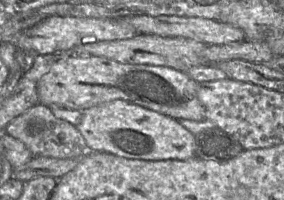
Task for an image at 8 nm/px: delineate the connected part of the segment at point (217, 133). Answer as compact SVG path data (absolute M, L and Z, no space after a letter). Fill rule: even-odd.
M217 127L201 131L195 135L195 140L195 155L202 160L225 162L245 150L236 139Z

